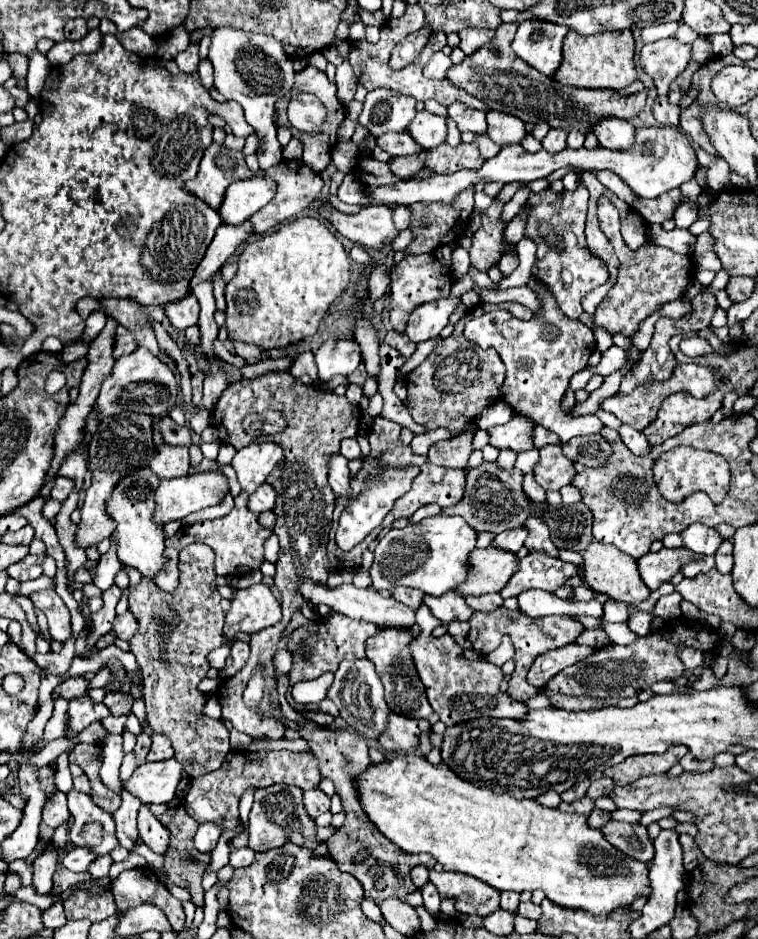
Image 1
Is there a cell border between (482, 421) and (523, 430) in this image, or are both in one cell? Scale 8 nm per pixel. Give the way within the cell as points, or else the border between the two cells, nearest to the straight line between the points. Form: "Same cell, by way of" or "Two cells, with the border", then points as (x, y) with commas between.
Two cells, with the border (488, 430), (496, 425), (507, 424), (516, 413)

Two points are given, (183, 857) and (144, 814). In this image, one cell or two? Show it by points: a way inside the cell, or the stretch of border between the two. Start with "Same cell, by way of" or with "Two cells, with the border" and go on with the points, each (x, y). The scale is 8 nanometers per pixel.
Two cells, with the border (148, 805), (149, 810), (167, 827), (167, 830), (169, 830), (170, 832), (170, 844), (168, 850), (165, 852), (164, 855)

